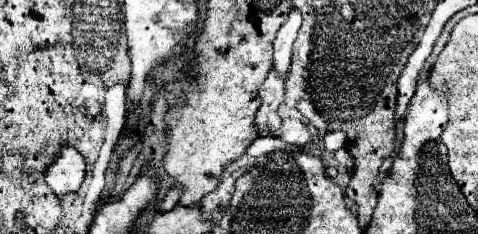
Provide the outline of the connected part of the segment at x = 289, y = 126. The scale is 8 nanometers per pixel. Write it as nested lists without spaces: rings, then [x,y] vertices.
[[[283,120],[283,128],[277,132],[277,136],[289,144],[305,146],[311,142],[309,128],[301,120]]]

